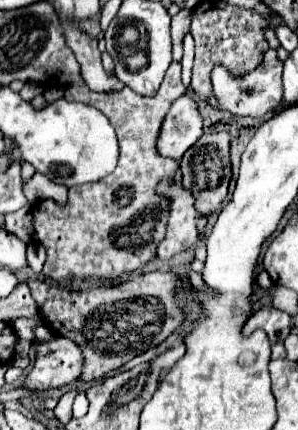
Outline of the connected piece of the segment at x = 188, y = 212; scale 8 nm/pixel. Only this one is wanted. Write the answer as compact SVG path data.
M161 180L157 184L157 194L169 200L169 220L167 234L157 246L157 258L165 260L183 250L189 250L197 240L197 212L193 206L193 196L177 180Z

